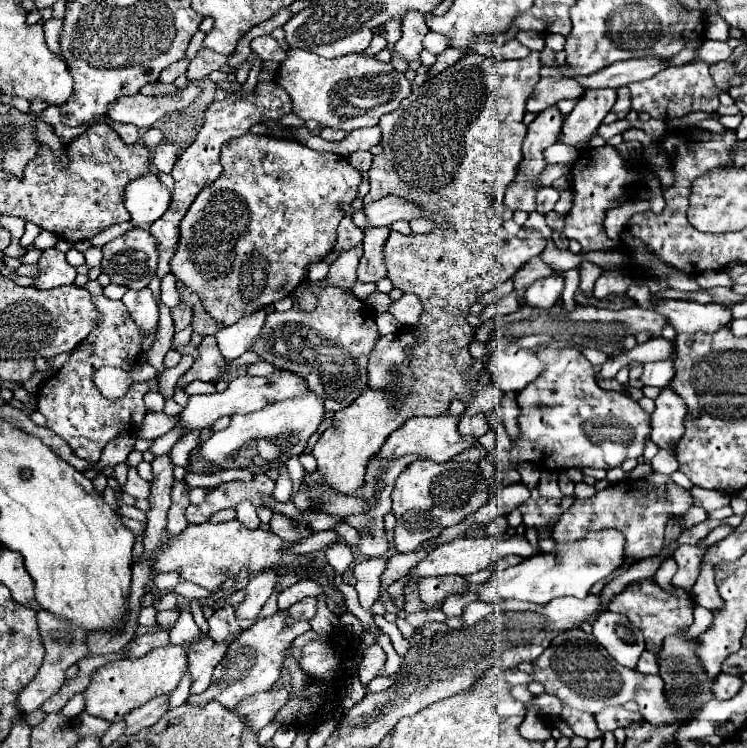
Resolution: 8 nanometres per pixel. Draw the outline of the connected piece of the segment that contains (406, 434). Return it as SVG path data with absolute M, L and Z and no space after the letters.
M448 412L442 416L436 416L436 418L428 418L428 416L408 418L396 432L390 434L390 438L382 446L378 458L396 460L396 458L406 456L406 454L416 454L418 458L426 458L426 460L442 464L442 462L454 458L456 454L464 452L466 448L470 448L474 444L472 438L464 438L458 432L458 420L460 420L460 416L450 416Z

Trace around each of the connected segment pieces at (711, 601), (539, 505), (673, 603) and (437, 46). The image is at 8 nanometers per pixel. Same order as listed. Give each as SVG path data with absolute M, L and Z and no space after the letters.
M702 564L702 572L698 576L698 582L692 588L692 598L698 606L708 608L710 612L718 612L722 608L722 598L718 596L718 588L714 582L714 566L712 564Z
M544 498L538 500L526 500L518 508L522 512L522 520L526 528L536 528L540 538L548 538L552 534L550 524L556 524L562 514L562 502L556 498Z
M640 580L640 582L632 582L624 592L616 594L608 606L612 612L620 612L626 614L630 618L630 622L640 628L644 632L644 640L648 650L658 652L662 648L662 640L668 634L686 630L692 624L692 604L690 604L690 596L686 596L684 590L674 590L672 594L664 592L654 580Z
M428 32L423 40L424 49L434 55L438 55L448 48L448 38L436 32Z

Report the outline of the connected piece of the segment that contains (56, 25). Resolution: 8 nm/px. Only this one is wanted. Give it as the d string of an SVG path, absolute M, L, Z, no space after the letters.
M51 18L43 25L48 48L60 58L62 58L62 50L60 48L59 36L63 29L63 22L64 18Z

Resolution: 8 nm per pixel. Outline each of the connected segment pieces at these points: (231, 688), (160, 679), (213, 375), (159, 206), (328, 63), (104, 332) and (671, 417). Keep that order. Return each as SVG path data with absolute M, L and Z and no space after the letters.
M278 610L270 618L260 618L252 628L244 630L238 640L234 640L222 662L214 668L214 682L210 688L198 696L190 696L190 704L204 706L210 700L218 700L226 708L234 708L242 698L252 696L252 692L264 692L274 686L274 682L280 678L280 672L284 668L284 656L286 648L306 630L310 630L308 622L290 622L288 624L288 610Z
M164 646L164 648L156 648L148 652L144 658L118 660L118 662L106 664L98 672L94 672L94 678L84 692L86 696L84 710L108 722L118 722L124 718L124 714L146 704L154 696L164 696L164 694L170 696L186 672L188 672L188 648L186 646Z
M204 336L200 346L198 346L198 358L194 360L192 368L178 380L178 388L186 388L194 380L202 382L216 382L220 380L222 374L226 374L228 362L220 354L216 338L214 336Z
M146 172L126 186L124 206L132 216L132 224L146 228L156 222L170 206L170 190L156 174Z
M290 48L288 58L276 72L276 82L290 94L296 116L304 120L314 118L320 126L344 132L378 126L380 116L394 112L410 94L410 82L404 74L396 72L392 64L384 64L364 52L328 60L314 52Z
M94 296L92 300L100 312L98 324L92 328L90 336L76 346L68 362L48 382L44 382L38 394L38 410L46 416L46 426L54 430L78 458L98 462L104 446L112 438L116 438L120 432L136 430L142 424L146 414L144 394L158 390L158 379L132 382L126 396L118 400L108 400L98 392L94 384L94 372L102 366L116 366L130 372L140 358L144 336L138 332L138 324L134 324L122 300L110 300L106 296Z
M662 388L656 398L656 408L652 412L652 442L658 448L674 450L684 434L686 404L672 392L672 388Z

